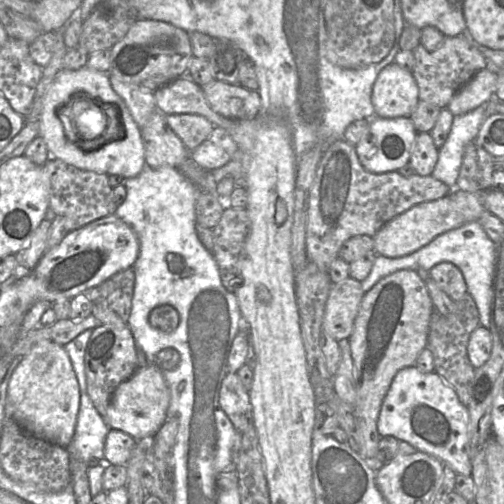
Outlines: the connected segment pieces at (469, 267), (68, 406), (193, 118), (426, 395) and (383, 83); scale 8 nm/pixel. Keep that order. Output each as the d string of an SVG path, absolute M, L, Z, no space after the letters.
M478 221L469 222L435 237L417 251L402 257L376 255L369 275L361 282L365 292L370 290L380 279L399 270L422 268L429 271L441 262L453 263L462 272L467 292L472 296L479 313L479 323L489 329L490 308L492 302L492 274L494 267L495 243L487 236Z
M42 340L14 369L8 383L5 413L27 433L65 448L75 432L79 403L79 385L68 353L63 346Z
M167 114L165 121L189 151L198 147L214 128L209 120L197 114Z
M413 365L400 369L394 376L381 405L377 430L380 436L406 441L439 459L457 475L470 476L468 422L468 408L460 402L455 390L435 371L422 372Z
M394 62L383 68L373 85L371 101L377 117L410 117L419 102L412 72Z

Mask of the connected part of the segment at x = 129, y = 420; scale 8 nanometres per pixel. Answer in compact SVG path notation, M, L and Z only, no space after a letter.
M149 363L117 386L103 419L109 428L127 433L136 441L149 442L167 420L169 402L170 391L161 370Z

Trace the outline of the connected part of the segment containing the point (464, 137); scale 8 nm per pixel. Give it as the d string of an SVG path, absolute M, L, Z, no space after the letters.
M486 103L463 115L453 117L448 137L439 149L432 177L455 189L466 145L475 140L483 123Z

